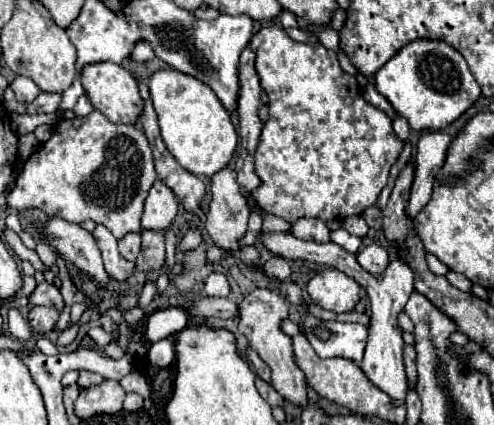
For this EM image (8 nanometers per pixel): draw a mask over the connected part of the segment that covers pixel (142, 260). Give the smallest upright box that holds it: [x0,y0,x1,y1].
[137,230,165,272]

